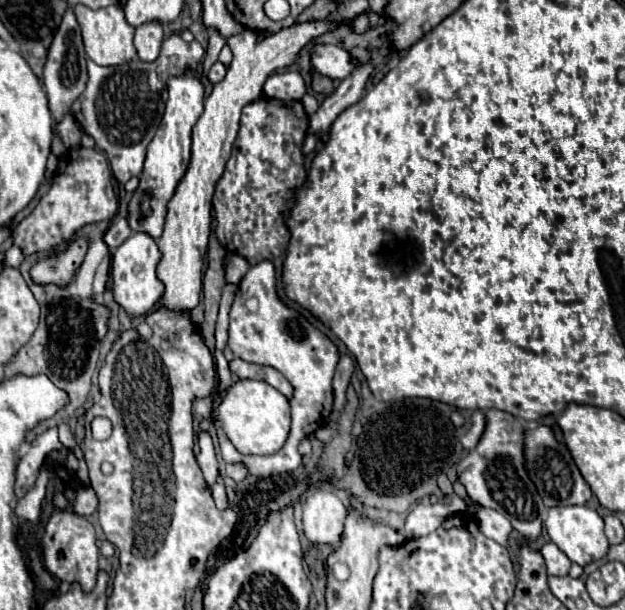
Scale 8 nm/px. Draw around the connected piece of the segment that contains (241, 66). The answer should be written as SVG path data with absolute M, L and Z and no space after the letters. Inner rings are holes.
M303 22L293 24L289 28L279 30L277 34L257 42L257 34L253 30L243 30L237 36L231 36L227 44L233 50L233 62L227 70L227 76L213 86L213 92L205 100L205 112L197 120L193 128L193 148L191 148L191 164L177 186L175 196L169 202L169 212L165 220L165 230L157 242L161 250L161 260L157 264L157 278L163 282L165 292L161 296L161 306L169 310L193 310L199 304L201 294L201 278L203 278L203 258L207 254L207 238L211 226L211 198L215 190L215 182L221 178L225 162L231 156L231 146L235 142L239 130L239 116L245 104L261 98L263 84L277 68L289 66L299 50L315 36L331 30L331 22Z

